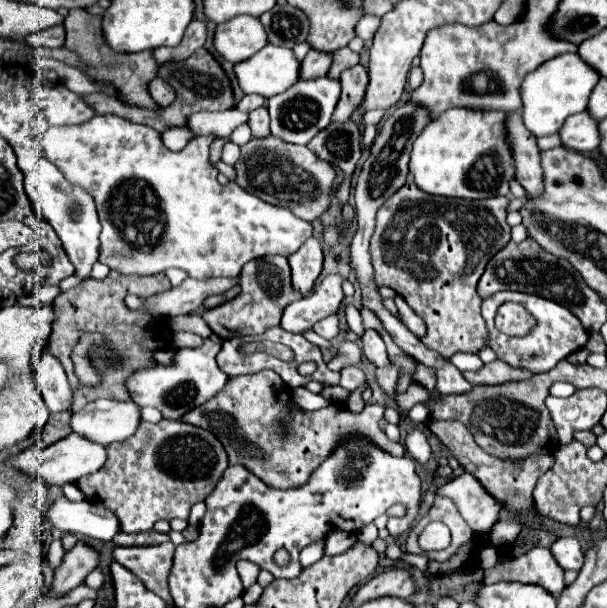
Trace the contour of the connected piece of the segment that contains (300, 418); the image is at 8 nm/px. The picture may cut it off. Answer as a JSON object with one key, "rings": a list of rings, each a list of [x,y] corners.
{"rings":[[[273,370],[229,378],[229,384],[205,404],[187,412],[181,420],[201,426],[221,440],[229,464],[243,464],[271,488],[299,488],[305,484],[317,464],[327,460],[349,438],[365,438],[391,456],[403,456],[405,448],[391,442],[385,432],[379,432],[379,420],[385,406],[367,404],[361,414],[353,414],[341,406],[327,406],[317,412],[295,410],[291,406],[291,390]]]}

